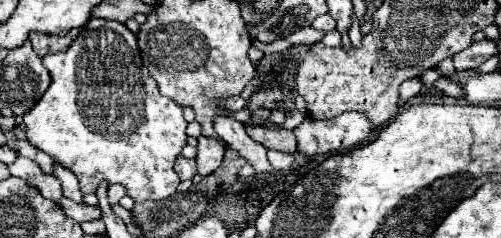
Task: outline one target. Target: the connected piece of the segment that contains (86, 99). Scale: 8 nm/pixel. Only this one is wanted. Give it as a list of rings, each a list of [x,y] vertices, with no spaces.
[[[90,18],[66,52],[44,56],[44,66],[52,76],[52,84],[38,104],[24,114],[26,136],[32,146],[50,154],[78,176],[82,194],[96,192],[102,180],[122,184],[134,202],[162,200],[176,192],[180,176],[174,170],[174,162],[186,144],[188,122],[184,120],[182,106],[158,92],[154,78],[148,76],[148,68],[142,64],[138,40],[124,24]]]

